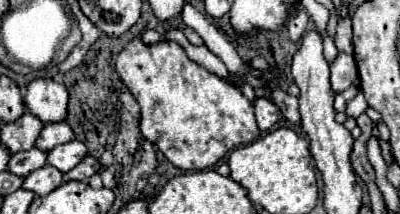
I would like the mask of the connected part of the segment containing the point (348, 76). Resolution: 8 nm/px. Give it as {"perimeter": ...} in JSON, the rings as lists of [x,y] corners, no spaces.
{"perimeter":[[[340,52],[338,58],[330,64],[330,80],[332,80],[332,90],[336,94],[344,92],[356,78],[358,78],[358,68],[356,68],[356,60],[352,54],[344,54]]]}

